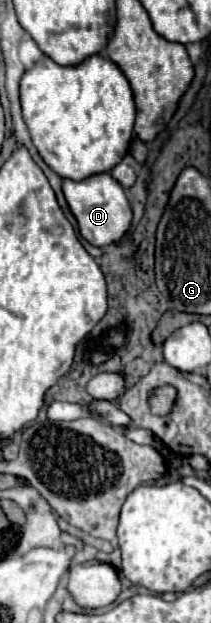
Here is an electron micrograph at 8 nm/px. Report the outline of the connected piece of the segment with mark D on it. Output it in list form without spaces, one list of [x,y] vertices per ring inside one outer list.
[[[109,173],[93,175],[85,181],[71,181],[63,179],[63,193],[67,199],[67,205],[71,213],[77,219],[77,227],[83,239],[87,239],[95,247],[105,247],[111,243],[117,243],[131,225],[131,207],[125,197],[125,189],[113,181]]]

